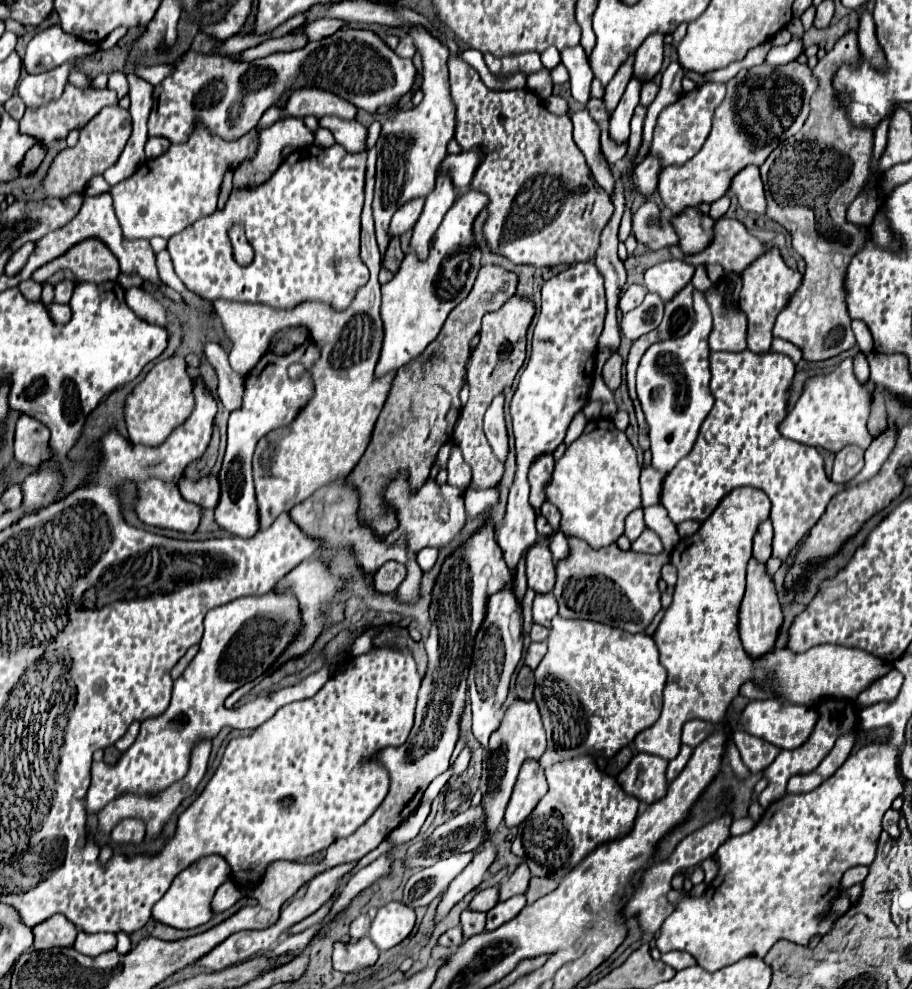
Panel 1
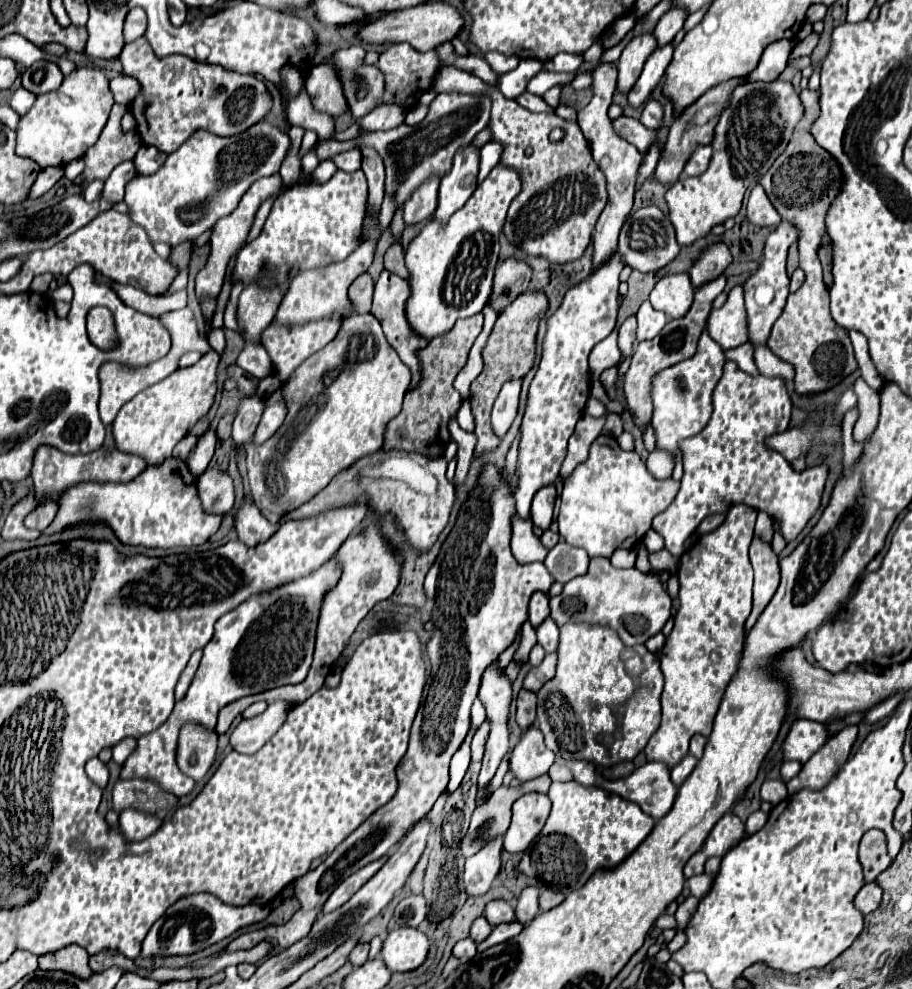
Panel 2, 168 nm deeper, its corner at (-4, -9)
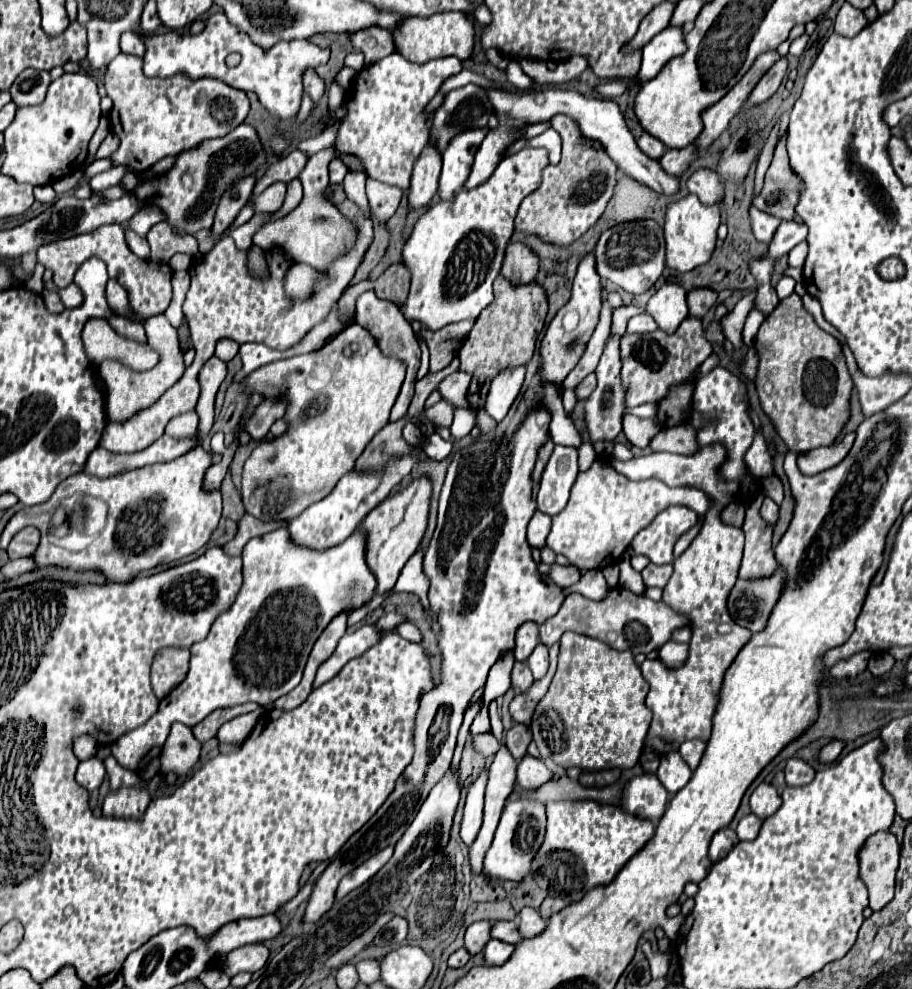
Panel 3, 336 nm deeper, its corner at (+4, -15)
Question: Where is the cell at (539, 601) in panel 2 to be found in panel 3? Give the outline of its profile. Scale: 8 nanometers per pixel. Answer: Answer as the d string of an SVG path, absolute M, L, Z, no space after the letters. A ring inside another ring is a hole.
M534 621L522 623L516 631L516 647L514 647L516 661L526 661L528 655L534 651L536 643L538 643L538 625Z

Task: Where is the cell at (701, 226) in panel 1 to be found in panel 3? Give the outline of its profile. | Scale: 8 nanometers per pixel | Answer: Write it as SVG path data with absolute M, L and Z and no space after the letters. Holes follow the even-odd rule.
M696 287L696 289L688 291L686 299L688 299L690 315L692 315L692 317L700 317L700 319L702 319L702 317L706 315L708 307L710 307L710 305L714 305L716 297L718 297L718 293L716 293L714 289L710 289L710 287Z

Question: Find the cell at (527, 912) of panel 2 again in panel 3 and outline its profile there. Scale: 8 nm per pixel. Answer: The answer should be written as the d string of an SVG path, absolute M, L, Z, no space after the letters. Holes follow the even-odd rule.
M524 907L524 909L518 913L518 931L520 931L520 935L522 935L524 939L526 939L526 937L532 937L532 935L538 935L544 927L546 927L546 921L538 915L536 909Z

